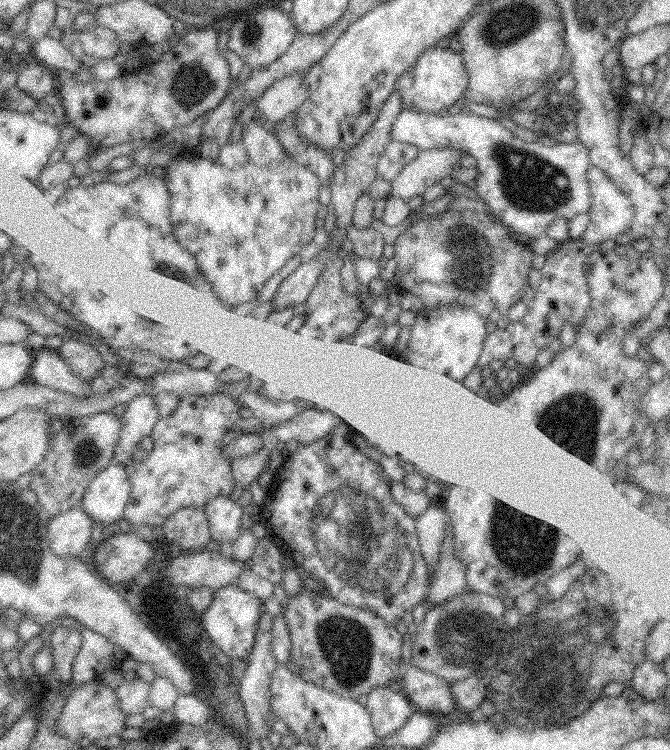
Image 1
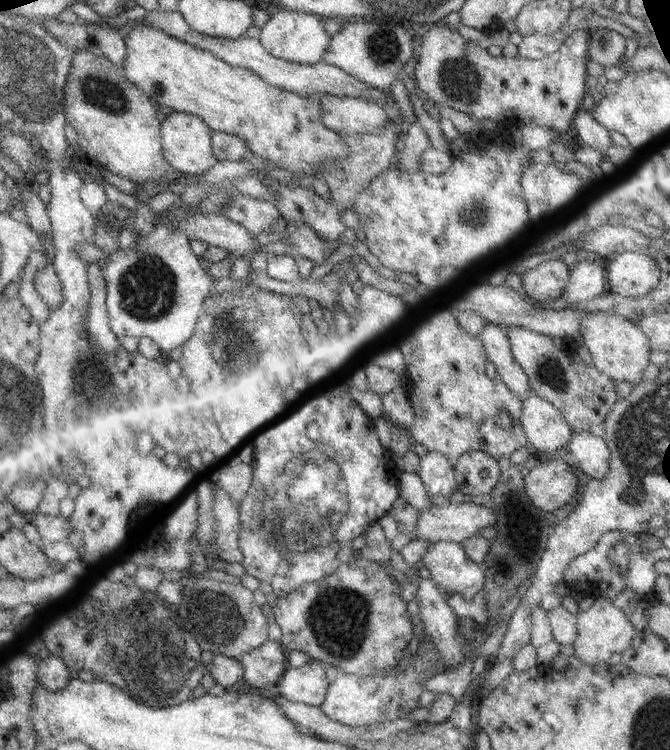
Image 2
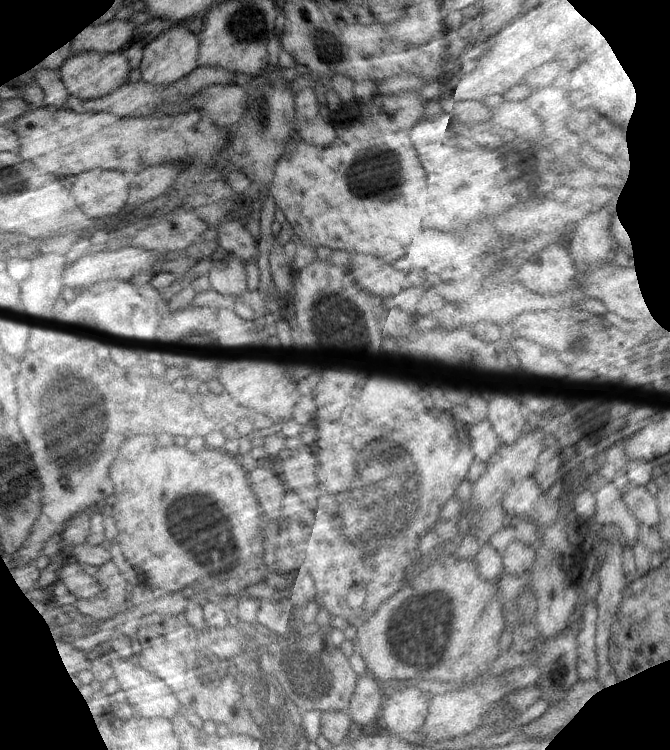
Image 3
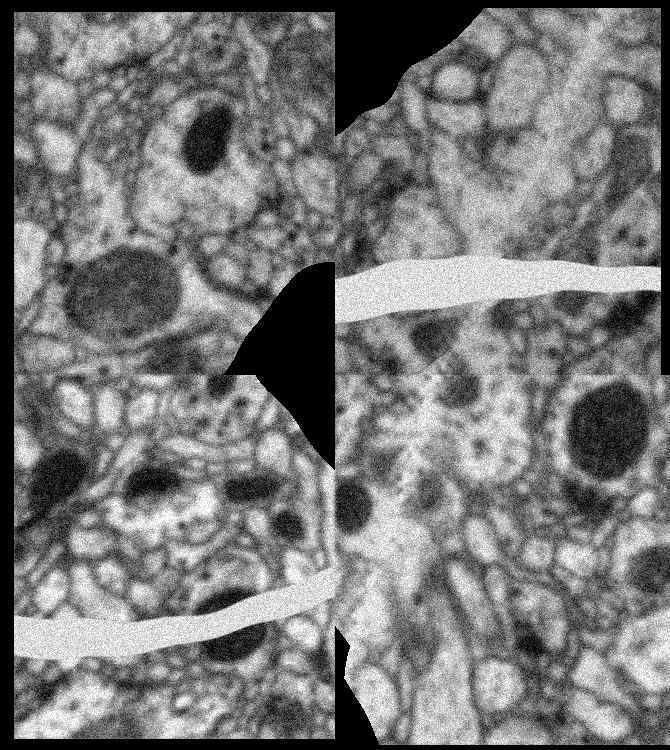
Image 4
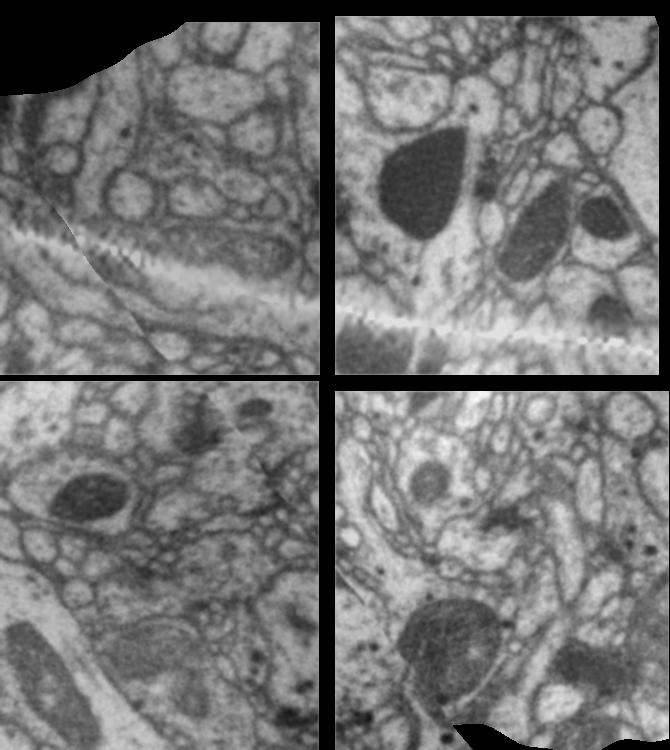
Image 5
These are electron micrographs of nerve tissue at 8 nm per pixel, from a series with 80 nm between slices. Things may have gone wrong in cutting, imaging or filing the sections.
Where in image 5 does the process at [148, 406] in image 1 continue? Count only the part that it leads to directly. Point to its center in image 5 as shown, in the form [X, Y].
[196, 200]

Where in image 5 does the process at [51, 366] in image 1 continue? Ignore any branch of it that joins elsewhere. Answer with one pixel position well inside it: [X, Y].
[269, 42]

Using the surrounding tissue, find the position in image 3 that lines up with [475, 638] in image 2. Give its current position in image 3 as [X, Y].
[574, 572]

